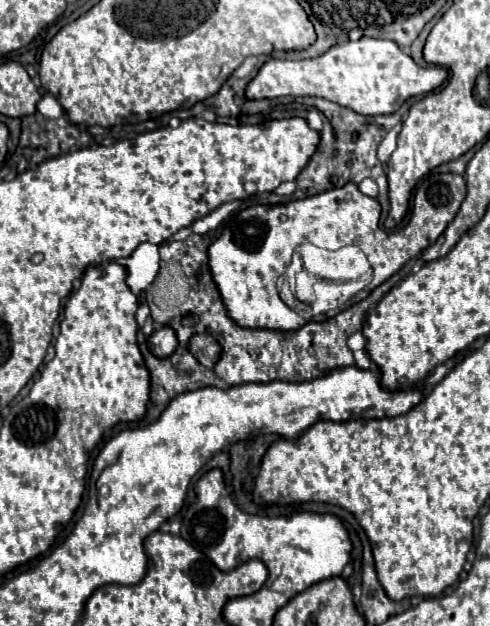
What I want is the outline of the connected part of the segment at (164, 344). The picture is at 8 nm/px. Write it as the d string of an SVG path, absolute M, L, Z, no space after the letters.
M170 327L156 329L152 333L152 337L148 339L148 343L150 343L152 355L156 355L156 357L170 357L174 353L176 345L178 345L176 335L174 335L174 331Z

